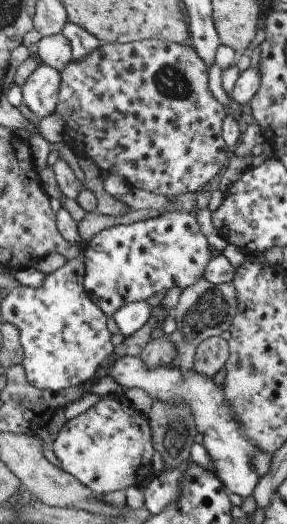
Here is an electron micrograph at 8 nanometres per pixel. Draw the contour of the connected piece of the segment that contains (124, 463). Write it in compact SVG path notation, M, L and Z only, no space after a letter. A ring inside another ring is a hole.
M102 396L93 407L64 424L54 437L51 448L61 467L76 476L82 484L88 485L97 495L128 490L138 478L144 476L140 464L150 464L156 452L150 423L149 416L133 409L124 399L118 396Z

